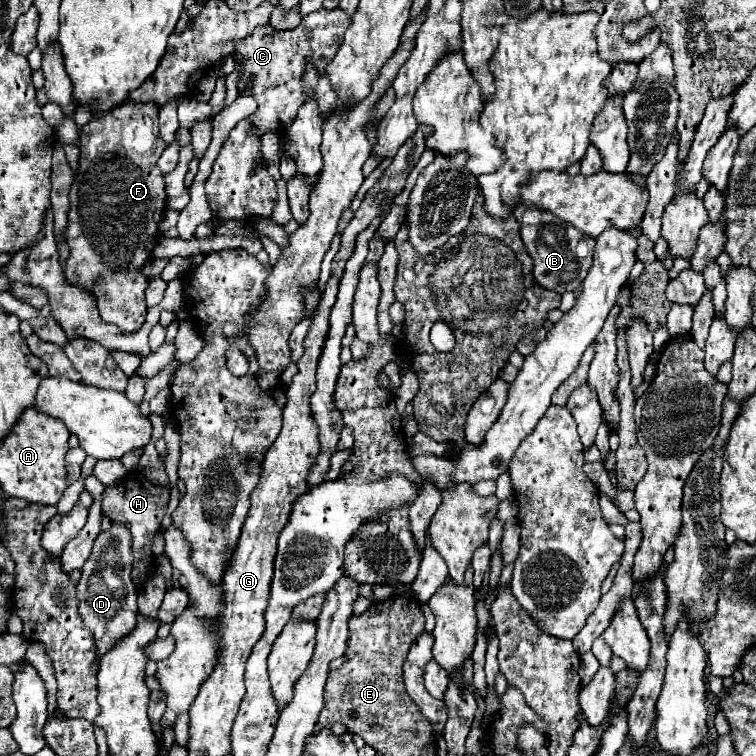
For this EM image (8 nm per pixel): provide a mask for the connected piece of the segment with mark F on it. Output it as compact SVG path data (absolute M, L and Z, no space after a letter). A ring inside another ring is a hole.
M126 102L120 108L104 114L102 118L90 120L80 132L78 148L80 168L70 188L70 214L68 228L64 234L70 246L70 258L64 264L64 274L70 284L90 292L96 298L104 322L118 324L122 326L120 330L128 334L138 330L146 316L144 290L148 286L148 278L142 274L142 268L152 260L158 222L166 206L164 174L156 166L156 160L166 148L166 142L162 142L158 130L158 106L152 102L146 104Z

